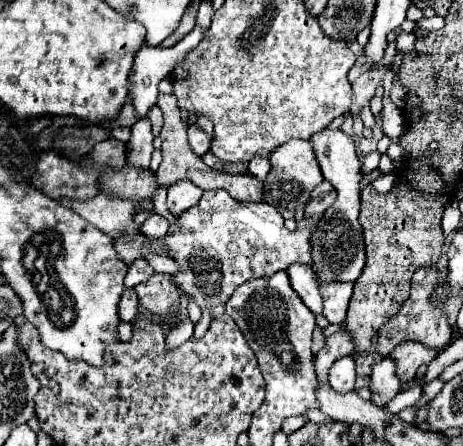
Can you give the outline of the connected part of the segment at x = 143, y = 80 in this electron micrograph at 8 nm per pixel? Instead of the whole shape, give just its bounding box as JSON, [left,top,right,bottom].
[133,27,207,117]

